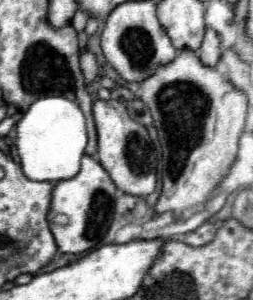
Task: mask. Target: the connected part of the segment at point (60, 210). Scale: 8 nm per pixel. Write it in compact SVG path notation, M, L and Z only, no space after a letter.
M90 155L82 157L82 169L76 177L58 181L52 191L52 205L48 211L48 223L52 229L52 235L56 239L60 253L72 253L80 255L90 249L96 249L110 223L112 223L112 209L116 199L116 187L104 167Z

